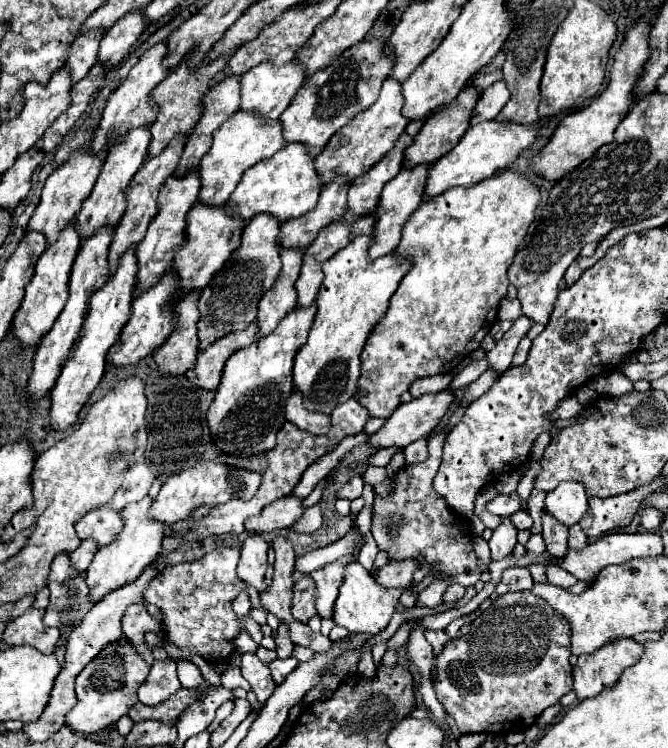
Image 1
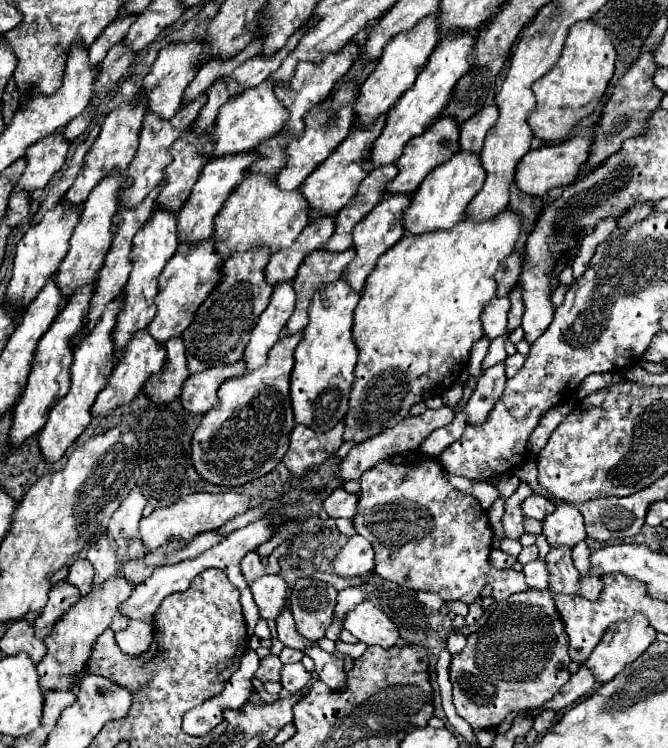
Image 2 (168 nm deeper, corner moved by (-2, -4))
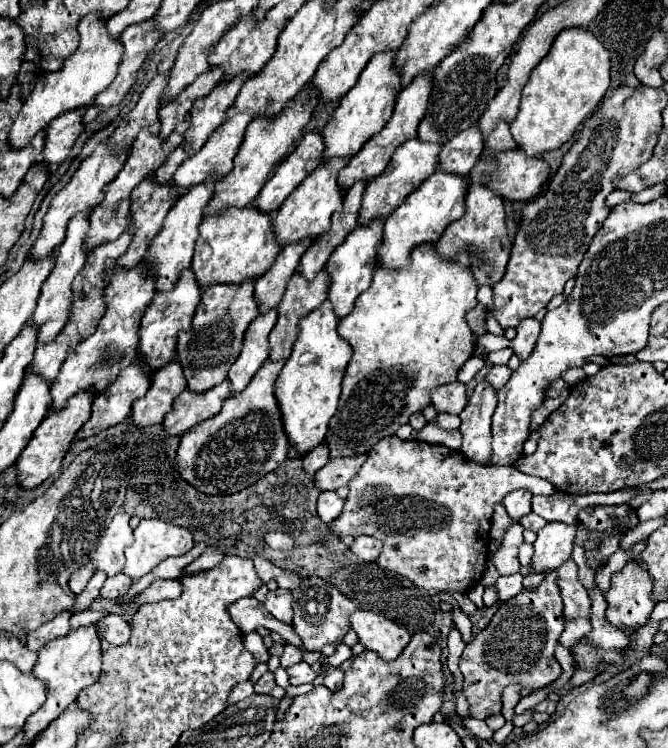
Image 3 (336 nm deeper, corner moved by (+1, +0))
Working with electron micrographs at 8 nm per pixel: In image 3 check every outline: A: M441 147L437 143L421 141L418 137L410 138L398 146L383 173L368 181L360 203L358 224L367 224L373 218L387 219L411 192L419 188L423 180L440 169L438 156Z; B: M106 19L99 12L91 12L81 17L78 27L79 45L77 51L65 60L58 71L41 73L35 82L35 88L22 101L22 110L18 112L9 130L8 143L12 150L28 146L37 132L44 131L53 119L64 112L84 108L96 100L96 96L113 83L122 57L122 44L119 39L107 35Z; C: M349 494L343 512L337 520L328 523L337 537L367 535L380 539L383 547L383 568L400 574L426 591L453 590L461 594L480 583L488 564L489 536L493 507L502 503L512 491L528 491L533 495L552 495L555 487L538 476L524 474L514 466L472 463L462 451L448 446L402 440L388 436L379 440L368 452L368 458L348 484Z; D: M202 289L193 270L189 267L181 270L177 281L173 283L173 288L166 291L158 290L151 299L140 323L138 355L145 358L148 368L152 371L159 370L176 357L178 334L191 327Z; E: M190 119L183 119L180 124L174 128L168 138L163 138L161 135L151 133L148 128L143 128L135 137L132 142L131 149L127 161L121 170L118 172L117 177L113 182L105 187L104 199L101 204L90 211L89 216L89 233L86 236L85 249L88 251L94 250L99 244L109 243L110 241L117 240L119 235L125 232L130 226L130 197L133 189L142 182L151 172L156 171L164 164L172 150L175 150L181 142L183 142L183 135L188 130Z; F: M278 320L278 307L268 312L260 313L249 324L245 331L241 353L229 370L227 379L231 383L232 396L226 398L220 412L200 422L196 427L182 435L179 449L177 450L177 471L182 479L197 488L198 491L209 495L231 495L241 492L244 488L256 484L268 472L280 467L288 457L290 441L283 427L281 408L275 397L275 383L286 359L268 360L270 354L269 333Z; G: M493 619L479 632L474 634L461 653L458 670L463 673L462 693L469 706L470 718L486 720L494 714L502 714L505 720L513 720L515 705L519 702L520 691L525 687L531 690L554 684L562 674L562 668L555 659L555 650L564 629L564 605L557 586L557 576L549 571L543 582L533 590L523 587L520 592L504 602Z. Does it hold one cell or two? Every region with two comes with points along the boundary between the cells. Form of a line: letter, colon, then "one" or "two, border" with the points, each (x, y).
A: one
B: one
C: one
D: one
E: one
F: two, border (267, 358), (248, 383), (240, 391), (232, 393)
G: two, border (524, 686), (513, 683), (509, 684), (502, 691), (500, 713)

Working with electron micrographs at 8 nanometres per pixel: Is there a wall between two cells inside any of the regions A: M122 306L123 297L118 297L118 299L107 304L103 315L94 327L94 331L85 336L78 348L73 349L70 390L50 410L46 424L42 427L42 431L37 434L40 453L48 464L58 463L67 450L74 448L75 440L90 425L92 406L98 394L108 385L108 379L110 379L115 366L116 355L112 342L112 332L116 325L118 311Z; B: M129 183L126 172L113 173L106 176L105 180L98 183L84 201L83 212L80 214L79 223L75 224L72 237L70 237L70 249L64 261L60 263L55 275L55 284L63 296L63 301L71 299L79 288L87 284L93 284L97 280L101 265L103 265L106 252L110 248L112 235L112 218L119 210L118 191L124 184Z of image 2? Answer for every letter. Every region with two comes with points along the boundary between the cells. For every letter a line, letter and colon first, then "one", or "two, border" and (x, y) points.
A: one
B: one

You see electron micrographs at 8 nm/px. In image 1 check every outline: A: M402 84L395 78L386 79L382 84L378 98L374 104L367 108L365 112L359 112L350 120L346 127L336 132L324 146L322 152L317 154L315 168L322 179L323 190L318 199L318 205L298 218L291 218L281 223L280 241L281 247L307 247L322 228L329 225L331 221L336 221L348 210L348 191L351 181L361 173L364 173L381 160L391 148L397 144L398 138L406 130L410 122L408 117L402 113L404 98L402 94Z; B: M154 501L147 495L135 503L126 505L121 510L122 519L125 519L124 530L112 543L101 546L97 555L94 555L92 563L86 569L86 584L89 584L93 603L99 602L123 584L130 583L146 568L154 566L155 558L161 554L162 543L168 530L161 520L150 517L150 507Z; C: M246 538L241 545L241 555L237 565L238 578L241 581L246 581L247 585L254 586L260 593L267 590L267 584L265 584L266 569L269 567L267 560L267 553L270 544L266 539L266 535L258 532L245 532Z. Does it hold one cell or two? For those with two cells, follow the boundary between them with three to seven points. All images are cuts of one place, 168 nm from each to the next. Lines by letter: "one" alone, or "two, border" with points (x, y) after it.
A: two, border (350, 181), (344, 174), (340, 173), (323, 185)
B: one
C: one

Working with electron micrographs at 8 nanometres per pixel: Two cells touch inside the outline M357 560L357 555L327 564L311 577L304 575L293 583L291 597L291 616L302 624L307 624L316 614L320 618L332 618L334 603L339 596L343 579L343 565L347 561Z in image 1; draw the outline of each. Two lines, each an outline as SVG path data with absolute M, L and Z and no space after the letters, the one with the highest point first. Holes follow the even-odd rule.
M357 555L337 560L337 563L327 564L321 571L311 575L315 583L315 608L320 618L332 618L334 603L339 596L343 579L343 565L347 561L357 560Z
M304 575L293 583L291 616L302 624L317 614L315 608L315 583L313 578Z

